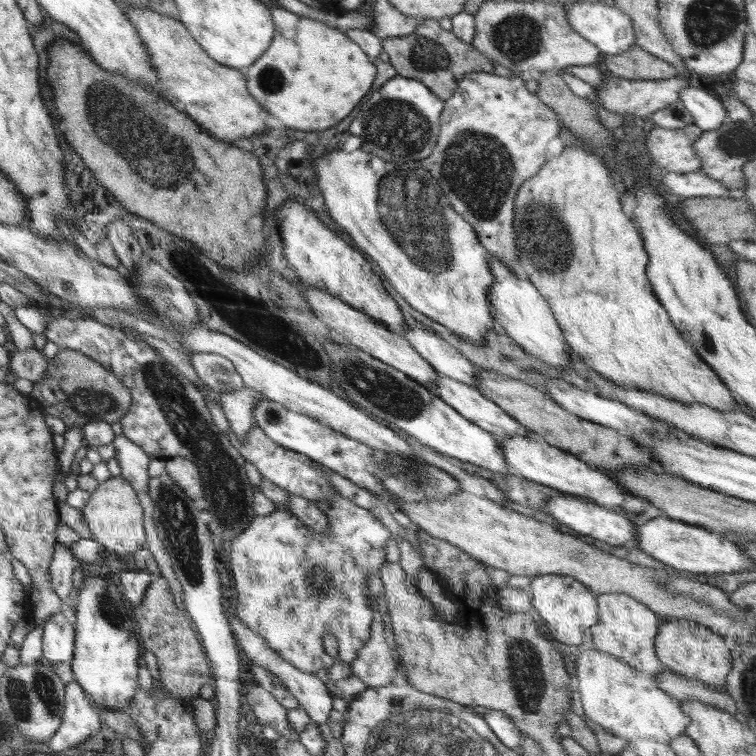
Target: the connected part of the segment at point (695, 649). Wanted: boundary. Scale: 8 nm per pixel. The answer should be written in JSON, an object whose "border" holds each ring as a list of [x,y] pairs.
{"border":[[[685,618],[660,619],[654,646],[656,656],[663,662],[665,669],[683,677],[704,681],[710,688],[725,687],[725,680],[733,665],[731,650],[726,647],[723,636],[703,624]]]}

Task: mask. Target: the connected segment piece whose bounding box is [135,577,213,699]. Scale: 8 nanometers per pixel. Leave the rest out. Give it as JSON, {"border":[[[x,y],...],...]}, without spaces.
{"border":[[[165,578],[153,579],[142,603],[135,607],[135,615],[142,644],[157,658],[162,688],[177,699],[200,696],[201,686],[212,684],[210,661],[205,655],[198,633],[185,617],[185,613],[176,607],[170,585]]]}

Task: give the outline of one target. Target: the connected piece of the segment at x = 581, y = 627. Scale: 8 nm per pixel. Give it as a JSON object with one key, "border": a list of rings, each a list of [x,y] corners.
{"border":[[[541,574],[530,583],[532,607],[545,620],[555,640],[572,646],[580,646],[584,630],[594,626],[599,619],[597,595],[579,580],[562,574]]]}

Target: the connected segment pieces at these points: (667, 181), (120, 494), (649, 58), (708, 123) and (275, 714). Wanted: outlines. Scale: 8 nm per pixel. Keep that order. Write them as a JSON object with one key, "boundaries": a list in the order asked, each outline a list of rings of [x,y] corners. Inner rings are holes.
{"boundaries":[[[[701,170],[687,173],[665,172],[662,174],[660,184],[674,196],[680,196],[681,199],[722,196],[726,192],[724,186],[720,186],[717,180],[710,178]]],[[[113,477],[98,485],[91,493],[90,501],[82,508],[83,518],[95,538],[115,558],[128,552],[136,552],[144,547],[146,528],[143,522],[143,508],[136,492],[124,478]]],[[[637,45],[624,54],[606,55],[604,64],[612,75],[626,79],[664,80],[679,74],[677,68]]],[[[699,85],[684,87],[678,96],[692,116],[694,125],[699,126],[702,130],[716,130],[725,123],[726,109],[724,105]]],[[[260,685],[247,690],[246,702],[250,704],[252,714],[258,718],[260,726],[271,726],[281,737],[293,741],[299,740],[300,732],[292,730],[287,719],[288,709],[284,708],[267,690]]]]}

